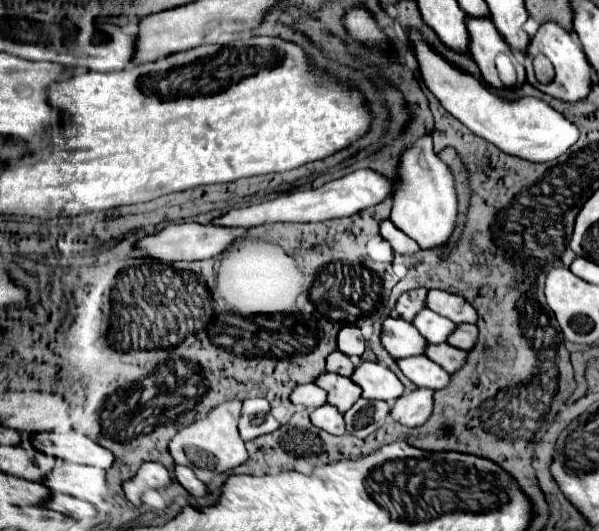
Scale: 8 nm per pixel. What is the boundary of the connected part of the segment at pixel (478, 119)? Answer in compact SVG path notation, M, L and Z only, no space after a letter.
M411 32L411 42L415 46L415 56L423 74L425 84L443 104L443 108L459 118L473 134L485 138L495 144L499 150L511 156L519 156L531 162L549 162L559 158L571 144L577 142L579 130L571 124L563 114L553 110L547 102L539 98L521 98L521 100L505 100L491 90L487 90L473 76L451 66L443 56L433 52L433 48L421 38L419 32Z

